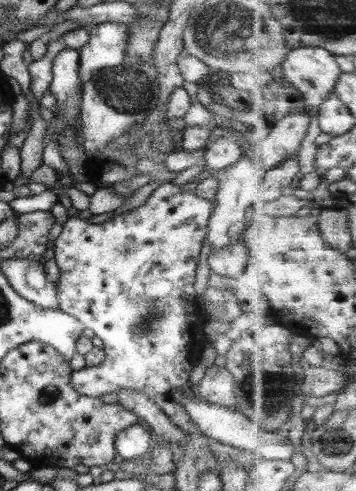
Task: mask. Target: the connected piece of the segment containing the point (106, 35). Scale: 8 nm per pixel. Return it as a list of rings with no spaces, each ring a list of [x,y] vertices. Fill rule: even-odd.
[[[111,21],[97,23],[86,28],[86,31],[88,34],[87,42],[84,42],[84,45],[77,50],[79,56],[79,70],[77,70],[77,79],[79,79],[79,83],[81,83],[81,88],[83,87],[83,83],[91,79],[93,74],[98,72],[100,69],[114,68],[123,62],[123,58],[125,58],[124,50],[126,47],[127,38],[126,25],[123,23],[114,23]]]

